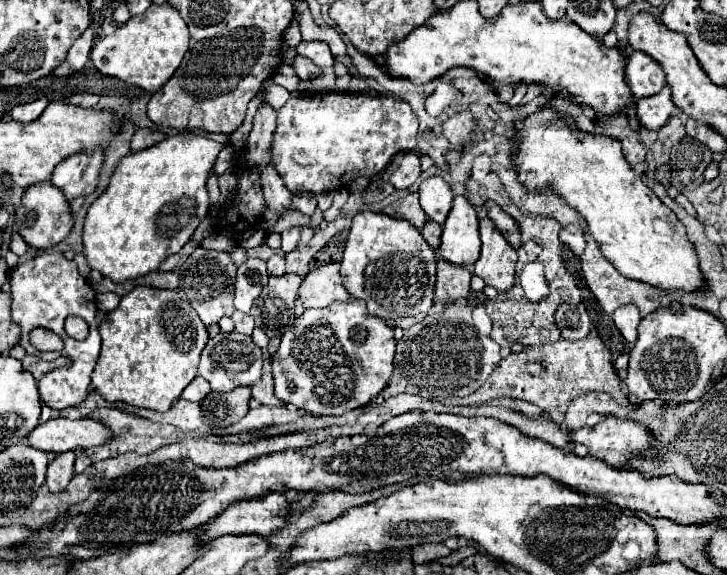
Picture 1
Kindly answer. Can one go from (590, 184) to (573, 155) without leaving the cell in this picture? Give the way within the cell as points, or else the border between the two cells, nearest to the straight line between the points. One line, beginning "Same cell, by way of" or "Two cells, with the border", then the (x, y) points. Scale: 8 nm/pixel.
Same cell, by way of (580, 171)

